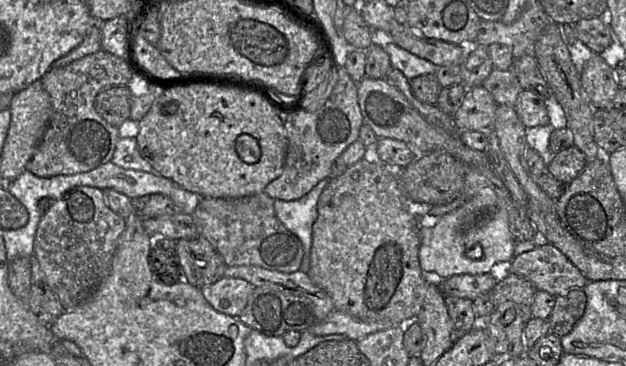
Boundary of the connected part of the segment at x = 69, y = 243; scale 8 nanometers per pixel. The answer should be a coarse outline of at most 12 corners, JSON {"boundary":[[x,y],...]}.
{"boundary":[[70,189],[42,215],[33,258],[64,311],[109,274],[126,220]]}

